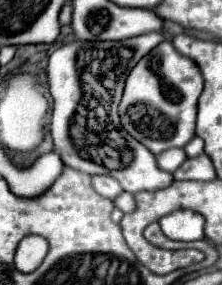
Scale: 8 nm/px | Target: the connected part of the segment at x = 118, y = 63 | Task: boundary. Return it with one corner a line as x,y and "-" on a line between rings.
144,33
132,39
124,41
72,41
68,45
58,47
48,61
48,85
50,93
54,97
54,109
52,109
52,119
50,123
50,134
53,139
54,151
60,155
62,151
62,161
64,165
72,169
80,169
82,173
88,175
110,175
128,193
138,193
138,191
156,191
164,189
172,183
172,175
156,169
154,155
144,149
132,135
128,135
120,123
118,115
118,105
124,93
124,83
130,73
130,69
148,53
152,51
160,41
164,41
162,33

